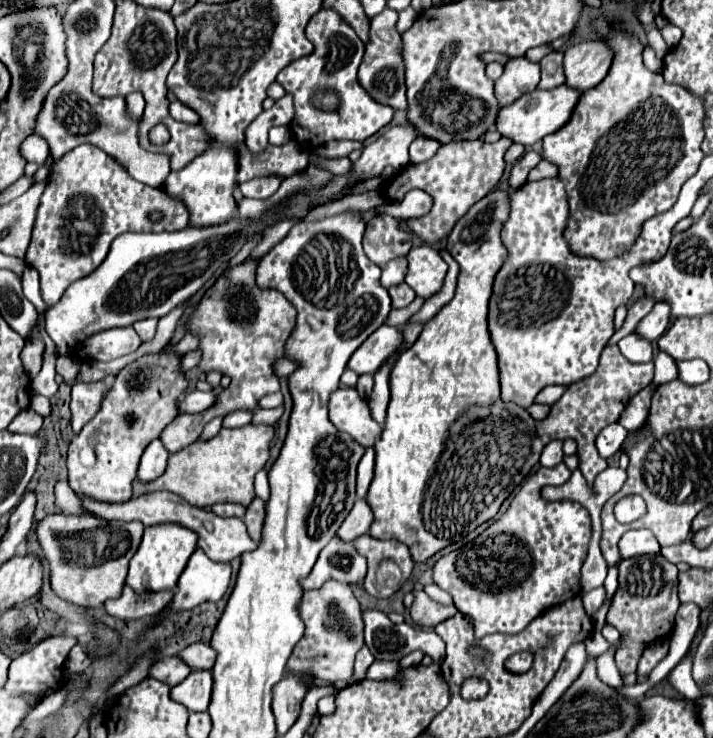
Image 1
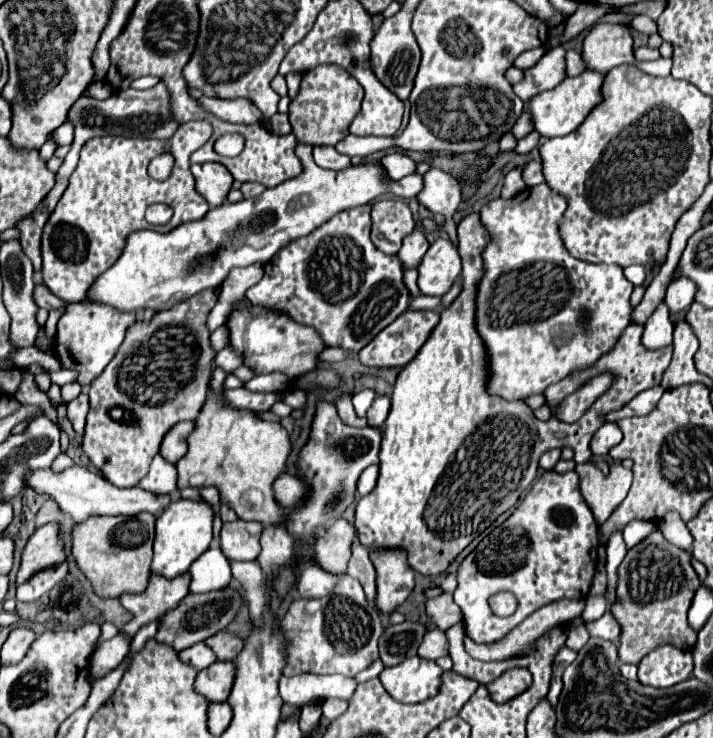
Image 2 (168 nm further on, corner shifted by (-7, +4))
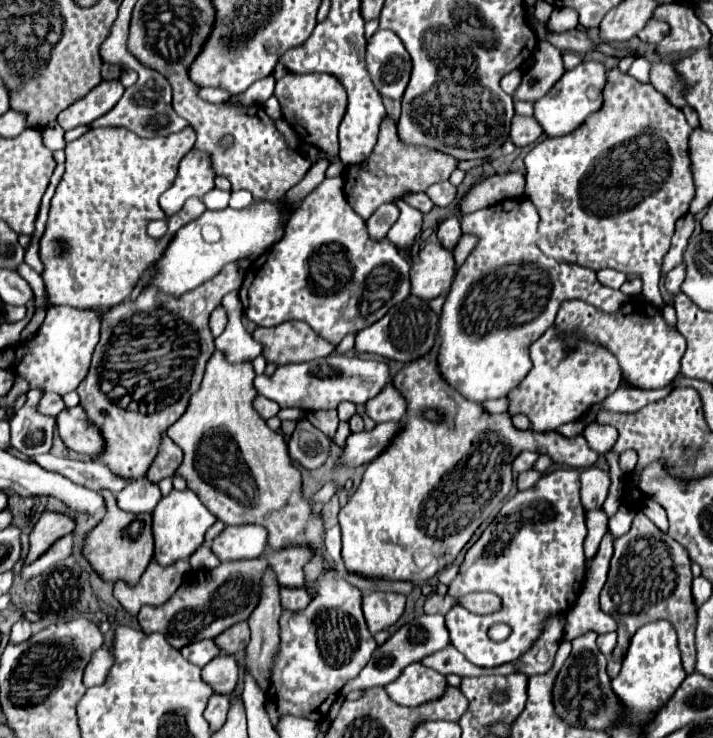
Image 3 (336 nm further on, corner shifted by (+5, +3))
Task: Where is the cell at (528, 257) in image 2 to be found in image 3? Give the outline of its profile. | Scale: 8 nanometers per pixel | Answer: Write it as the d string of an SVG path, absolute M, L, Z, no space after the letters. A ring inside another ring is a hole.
M526 198L504 200L492 208L472 212L462 218L462 232L476 234L480 238L478 246L458 268L452 290L446 298L442 316L440 316L440 350L438 350L438 370L444 380L458 390L466 400L484 402L506 396L512 388L524 380L530 372L532 362L528 358L528 348L532 340L538 340L552 324L558 314L558 308L566 300L586 300L602 312L616 312L622 306L626 296L620 290L602 286L596 280L596 272L572 266L566 262L556 262L540 252L536 246L538 240L538 210Z

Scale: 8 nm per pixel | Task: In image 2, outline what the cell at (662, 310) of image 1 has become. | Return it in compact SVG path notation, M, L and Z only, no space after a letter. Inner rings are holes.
M676 279L668 285L668 291L666 291L666 299L664 303L668 305L670 309L670 315L676 315L684 309L688 309L692 305L692 297L696 293L696 285L690 281L690 279ZM682 289L682 291L680 291Z

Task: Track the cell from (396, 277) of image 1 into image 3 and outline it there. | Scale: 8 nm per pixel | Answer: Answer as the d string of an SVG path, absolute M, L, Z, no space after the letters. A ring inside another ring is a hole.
M398 200L395 204L400 208L400 216L394 222L394 226L390 228L388 240L392 244L396 244L398 248L406 248L414 242L414 236L422 228L422 212L412 208L410 204L406 204L403 200Z

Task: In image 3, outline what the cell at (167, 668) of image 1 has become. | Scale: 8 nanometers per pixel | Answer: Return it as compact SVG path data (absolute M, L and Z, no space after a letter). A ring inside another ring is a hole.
M200 640L200 642L192 642L184 646L180 652L192 664L206 666L212 658L216 658L216 654L220 654L220 648L214 644L214 640Z

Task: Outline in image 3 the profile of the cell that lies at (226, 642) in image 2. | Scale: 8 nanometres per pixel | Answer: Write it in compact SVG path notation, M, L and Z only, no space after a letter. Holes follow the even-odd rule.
M240 622L232 628L228 628L226 632L222 632L220 636L216 636L216 644L224 654L238 654L246 648L250 640L250 628L246 622Z

